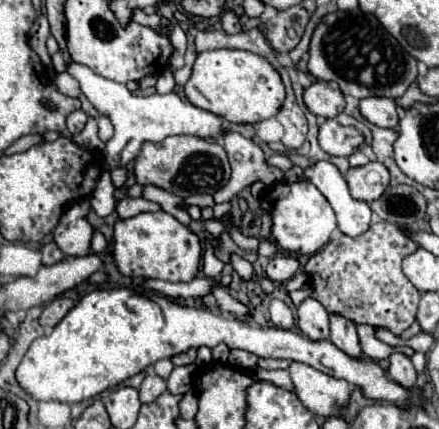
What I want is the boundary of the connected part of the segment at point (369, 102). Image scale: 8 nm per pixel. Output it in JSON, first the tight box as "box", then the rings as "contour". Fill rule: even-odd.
{"box":[359,97,399,129],"contour":[[[365,97],[359,101],[359,111],[369,123],[377,127],[397,129],[399,115],[395,109],[395,101],[389,97]]]}

